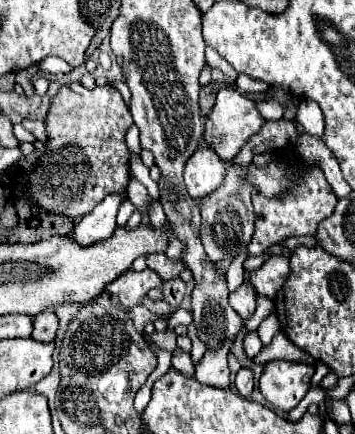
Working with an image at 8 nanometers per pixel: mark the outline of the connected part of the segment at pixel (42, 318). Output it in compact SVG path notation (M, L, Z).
M47 309L33 317L33 339L53 341L57 335L57 327L59 327L59 319L57 319L55 311Z

